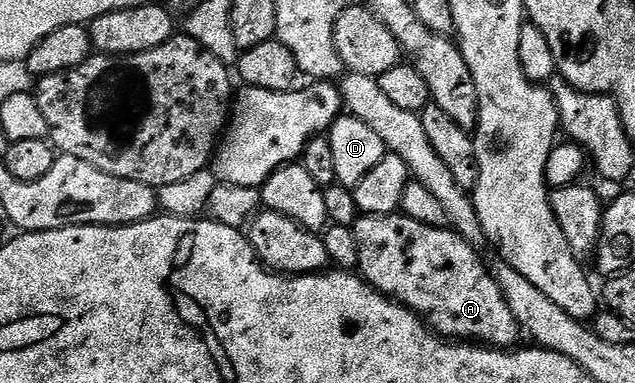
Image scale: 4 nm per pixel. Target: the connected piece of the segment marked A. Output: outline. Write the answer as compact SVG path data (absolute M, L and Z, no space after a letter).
M401 212L359 216L352 230L356 251L359 252L356 269L366 284L377 289L383 297L389 297L418 314L437 336L443 339L461 339L466 343L481 343L486 347L514 347L519 344L520 330L516 315L512 315L508 303L502 297L493 272L482 266L482 261L474 250L477 248L465 241L459 233L449 227L433 229L424 223L416 223L416 219L403 217Z

